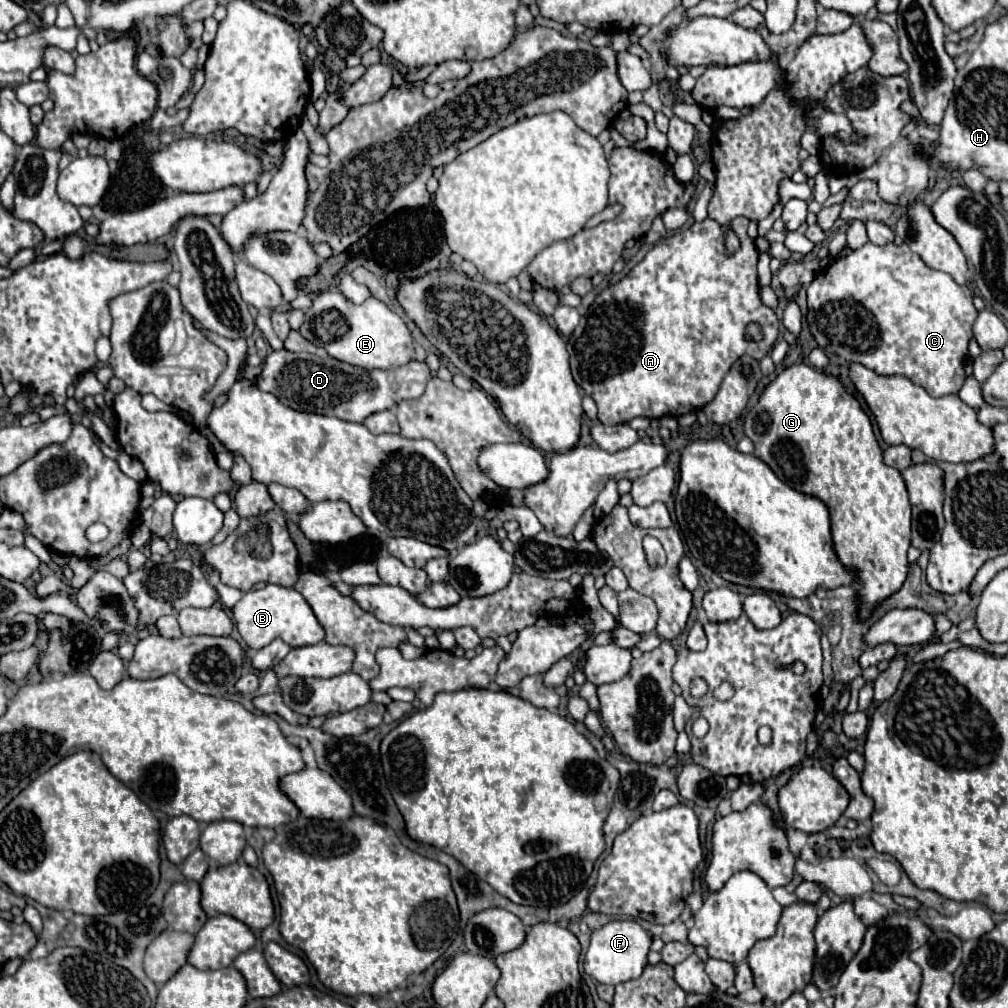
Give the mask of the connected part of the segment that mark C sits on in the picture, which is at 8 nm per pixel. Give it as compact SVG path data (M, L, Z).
M866 243L860 249L846 249L838 259L832 259L832 263L820 271L808 287L806 321L812 337L824 353L838 355L844 361L862 363L878 375L904 375L912 383L924 387L932 397L960 391L966 379L964 361L976 315L978 311L972 305L972 291L966 285L956 285L950 275L926 267L908 245L898 247L888 243L878 247Z

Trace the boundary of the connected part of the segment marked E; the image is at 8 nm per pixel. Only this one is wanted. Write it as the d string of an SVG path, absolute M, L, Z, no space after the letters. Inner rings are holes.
M322 291L306 313L302 335L310 341L322 341L330 357L364 369L392 369L412 361L414 343L410 329L386 303L370 297L362 305L348 303L338 291Z

